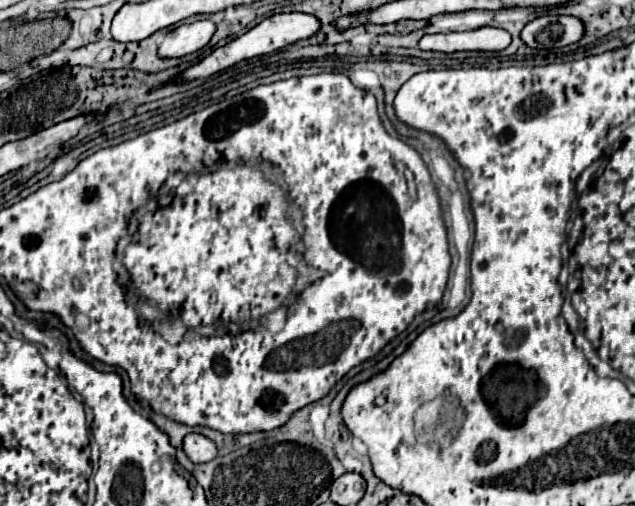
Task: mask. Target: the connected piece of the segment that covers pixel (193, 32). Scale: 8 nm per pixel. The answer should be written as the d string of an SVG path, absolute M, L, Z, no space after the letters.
M208 19L196 21L196 23L184 23L172 29L164 37L158 53L160 57L182 57L182 55L194 53L202 49L204 45L208 45L214 31L216 31L216 25Z

